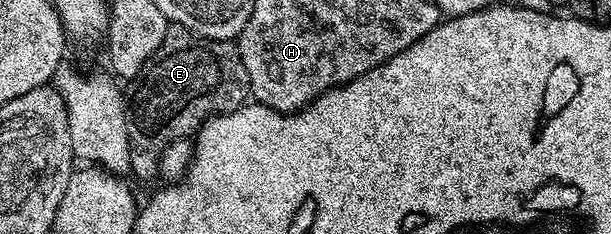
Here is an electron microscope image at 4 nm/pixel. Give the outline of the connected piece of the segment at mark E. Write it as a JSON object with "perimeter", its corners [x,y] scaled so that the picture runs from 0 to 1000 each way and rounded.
{"perimeter":[[[285,107],[275,111],[270,175],[264,175],[264,192],[257,209],[257,226],[250,226],[250,244],[244,244],[244,261],[237,261],[237,278],[231,295],[231,312],[224,312],[221,333],[213,342],[211,372],[214,393],[206,393],[206,466],[208,466],[208,551],[209,551],[209,620],[214,637],[214,722],[213,744],[223,748],[227,765],[254,765],[260,744],[260,684],[268,675],[270,650],[283,603],[291,594],[313,594],[332,538],[332,521],[344,509],[349,491],[367,491],[372,474],[386,474],[388,462],[406,436],[411,402],[411,368],[408,363],[408,312],[401,312],[401,278],[391,239],[391,205],[383,179],[370,167],[331,167],[329,154],[303,128],[300,115]]]}

